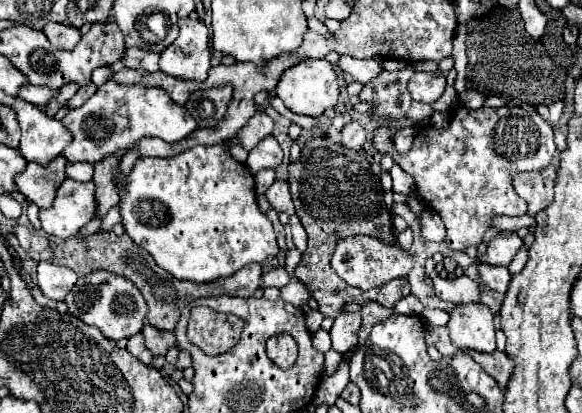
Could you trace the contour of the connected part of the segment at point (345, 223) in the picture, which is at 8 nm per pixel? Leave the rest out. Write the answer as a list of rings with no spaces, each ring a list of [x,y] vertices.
[[[315,138],[307,142],[301,150],[301,158],[289,164],[289,186],[293,204],[297,208],[297,216],[307,230],[309,246],[301,256],[301,262],[295,270],[295,276],[307,286],[311,296],[319,304],[319,312],[323,316],[335,318],[345,310],[347,304],[363,304],[367,300],[375,300],[385,308],[393,308],[393,304],[407,296],[407,282],[387,282],[377,290],[357,290],[345,284],[335,270],[331,268],[331,256],[335,244],[347,236],[355,234],[373,234],[385,238],[389,242],[395,240],[391,234],[391,216],[383,204],[383,188],[379,182],[379,160],[381,154],[373,148],[369,140],[363,150],[349,150],[331,138]]]

